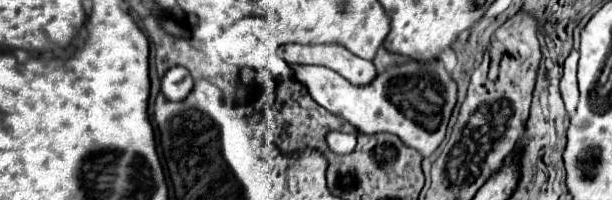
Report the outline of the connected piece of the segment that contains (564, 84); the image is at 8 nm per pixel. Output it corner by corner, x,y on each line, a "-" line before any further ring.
572,49
572,53
568,55
568,59
564,63
564,75
560,81
560,93
562,93
562,99
566,103
566,111
570,115
576,111
578,97
580,97
578,83
576,83
576,65
578,65
578,51

